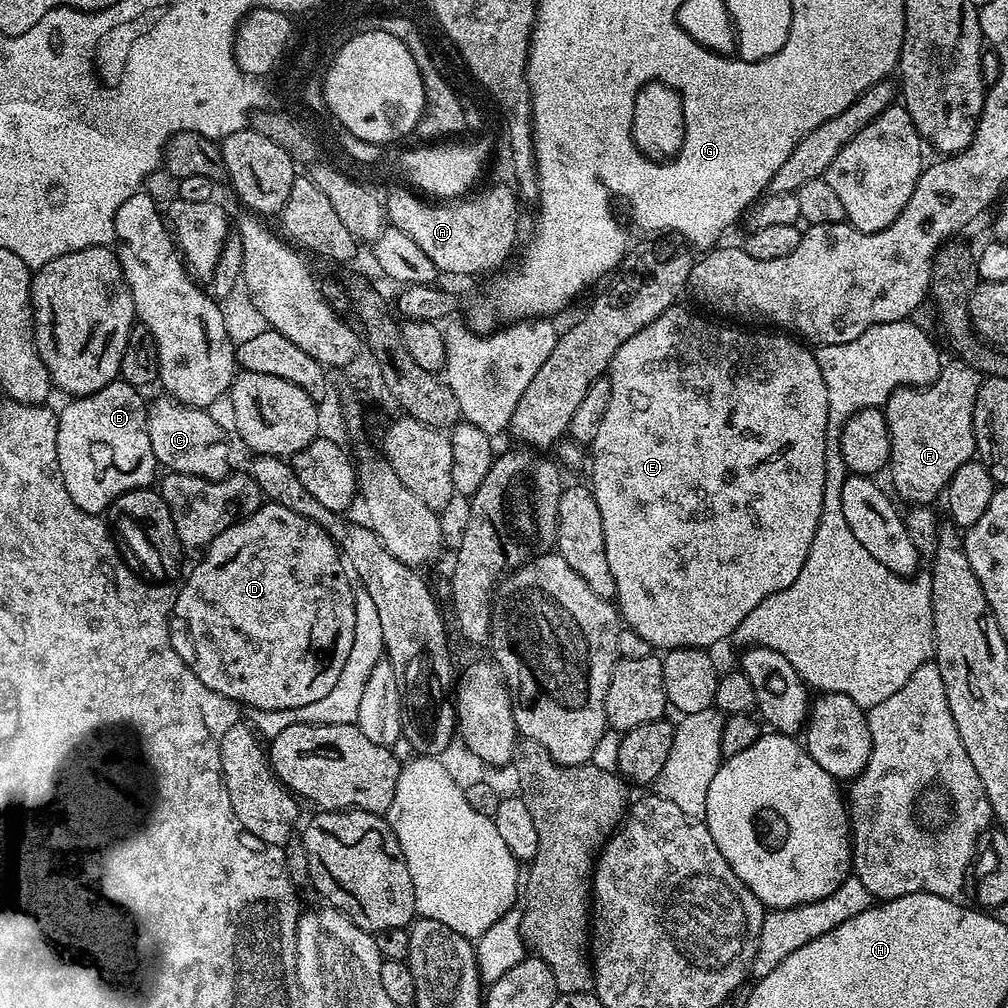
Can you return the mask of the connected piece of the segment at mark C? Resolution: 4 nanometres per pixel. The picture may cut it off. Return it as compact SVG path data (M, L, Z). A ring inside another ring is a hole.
M160 394L156 401L147 405L148 410L148 433L150 434L150 446L156 455L157 465L163 466L168 472L181 472L207 480L223 480L229 475L230 467L228 459L229 437L221 426L211 418L208 410L202 408L191 408L189 404L178 404L173 402L167 395Z

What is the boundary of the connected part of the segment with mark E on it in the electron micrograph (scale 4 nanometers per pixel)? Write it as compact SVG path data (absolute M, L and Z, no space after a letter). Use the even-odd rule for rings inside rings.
M680 307L667 308L658 314L658 318L654 318L654 322L650 322L650 326L642 326L638 334L626 338L626 342L618 346L618 354L614 354L612 365L606 373L610 382L610 406L606 406L602 426L598 426L598 434L594 434L590 445L590 487L594 502L598 502L598 511L602 514L606 562L610 562L610 574L614 574L614 603L621 621L642 634L654 650L712 650L727 636L728 639L735 637L742 618L746 618L758 602L770 598L770 594L786 590L786 586L798 578L802 566L806 566L806 554L810 554L810 542L814 542L814 530L818 530L818 518L822 518L822 498L826 486L826 385L815 351L799 339L776 330L743 332L740 328L731 328L728 325L731 323L715 324L688 308Z

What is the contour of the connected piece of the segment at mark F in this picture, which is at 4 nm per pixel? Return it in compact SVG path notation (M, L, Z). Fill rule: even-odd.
M953 359L946 370L928 387L899 387L893 390L892 396L882 405L886 418L886 426L890 434L890 469L892 468L892 484L896 487L895 495L901 501L909 500L912 506L928 506L936 495L947 489L950 478L954 478L954 470L967 460L976 456L976 439L974 438L974 398L978 398L978 390L982 379L981 373L971 368L963 360Z

